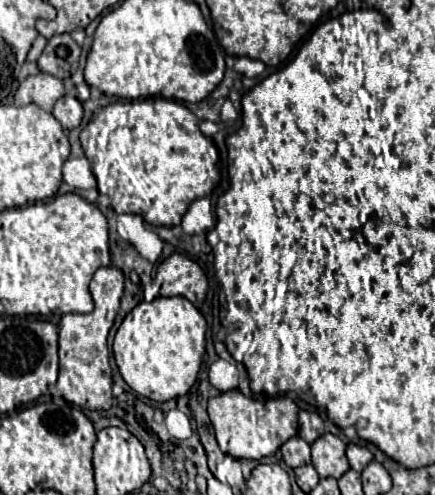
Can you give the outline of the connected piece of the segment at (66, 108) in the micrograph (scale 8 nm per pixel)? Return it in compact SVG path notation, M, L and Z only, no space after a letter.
M62 96L62 98L56 102L52 114L54 114L54 118L62 124L64 130L78 128L80 122L82 122L82 116L84 116L84 112L82 112L82 102L80 102L78 98L74 98L74 96Z

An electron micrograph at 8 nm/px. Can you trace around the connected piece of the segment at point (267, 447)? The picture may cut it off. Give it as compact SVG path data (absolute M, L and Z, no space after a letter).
M230 390L208 400L208 416L220 450L232 458L260 460L298 434L298 406L286 396L254 400L246 398L240 390Z

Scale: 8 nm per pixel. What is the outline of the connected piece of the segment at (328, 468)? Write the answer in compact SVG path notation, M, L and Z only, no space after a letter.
M324 434L312 444L312 466L316 468L320 478L340 478L350 470L344 450L346 444L334 434Z

